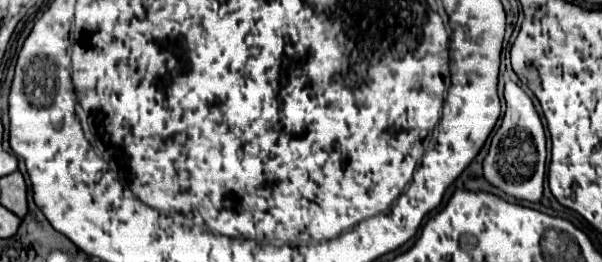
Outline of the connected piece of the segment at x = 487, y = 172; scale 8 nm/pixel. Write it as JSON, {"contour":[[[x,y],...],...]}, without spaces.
{"contour":[[[506,81],[504,89],[506,99],[506,115],[502,121],[502,127],[496,131],[490,143],[490,151],[484,159],[484,177],[490,185],[498,187],[506,195],[536,203],[542,197],[542,185],[544,185],[544,161],[546,161],[546,135],[542,121],[530,101],[530,97],[514,83]]]}

